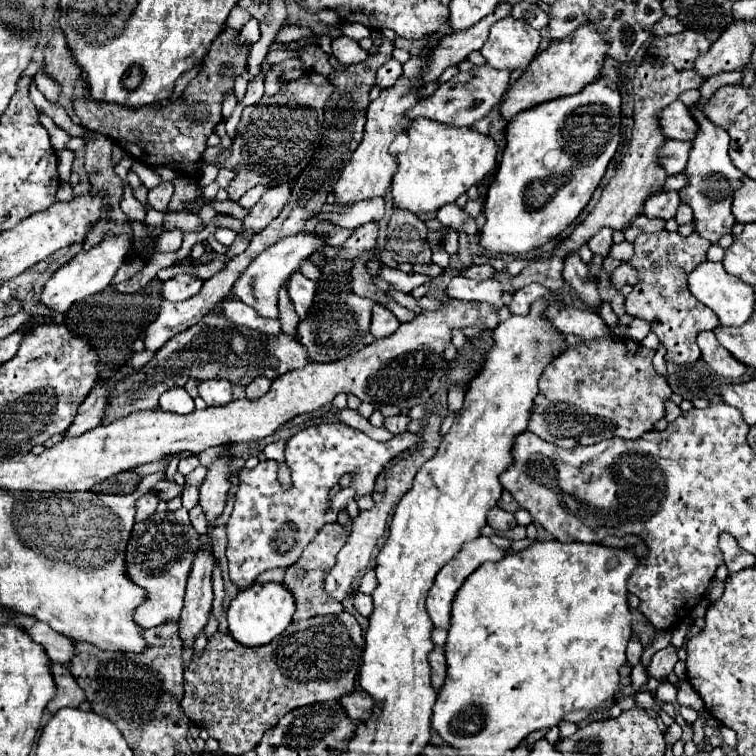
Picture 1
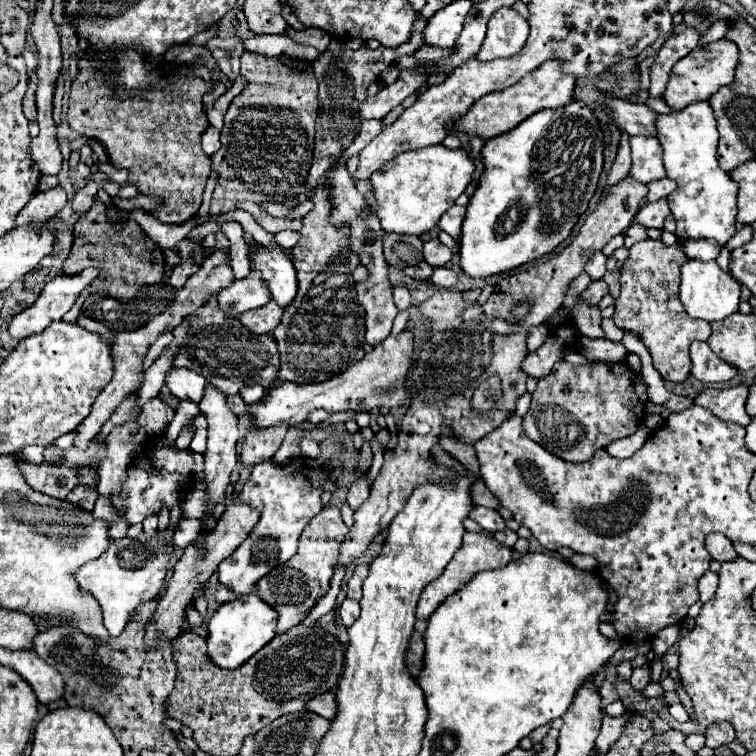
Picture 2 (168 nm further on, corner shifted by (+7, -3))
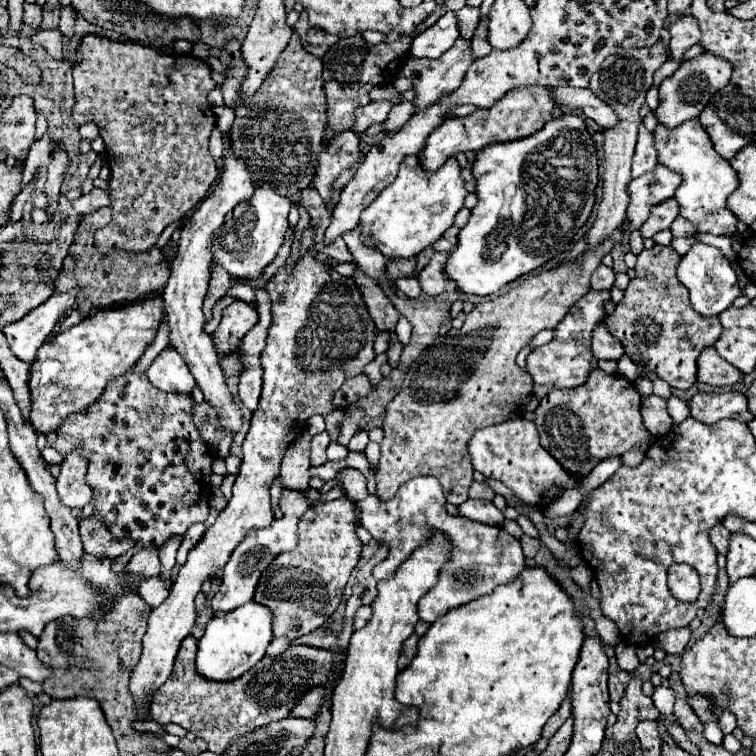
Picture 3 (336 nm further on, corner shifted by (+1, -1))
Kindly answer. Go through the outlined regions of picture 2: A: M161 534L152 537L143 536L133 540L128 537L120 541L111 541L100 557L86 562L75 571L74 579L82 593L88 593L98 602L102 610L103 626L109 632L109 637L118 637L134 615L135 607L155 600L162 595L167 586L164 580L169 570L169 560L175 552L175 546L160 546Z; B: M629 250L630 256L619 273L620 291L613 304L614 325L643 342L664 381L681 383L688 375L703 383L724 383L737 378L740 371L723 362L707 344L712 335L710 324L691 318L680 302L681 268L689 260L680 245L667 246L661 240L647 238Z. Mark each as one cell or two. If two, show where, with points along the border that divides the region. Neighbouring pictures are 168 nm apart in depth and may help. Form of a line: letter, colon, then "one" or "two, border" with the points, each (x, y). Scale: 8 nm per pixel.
A: one
B: two, border (706, 341), (695, 340), (688, 348), (691, 359), (691, 374)

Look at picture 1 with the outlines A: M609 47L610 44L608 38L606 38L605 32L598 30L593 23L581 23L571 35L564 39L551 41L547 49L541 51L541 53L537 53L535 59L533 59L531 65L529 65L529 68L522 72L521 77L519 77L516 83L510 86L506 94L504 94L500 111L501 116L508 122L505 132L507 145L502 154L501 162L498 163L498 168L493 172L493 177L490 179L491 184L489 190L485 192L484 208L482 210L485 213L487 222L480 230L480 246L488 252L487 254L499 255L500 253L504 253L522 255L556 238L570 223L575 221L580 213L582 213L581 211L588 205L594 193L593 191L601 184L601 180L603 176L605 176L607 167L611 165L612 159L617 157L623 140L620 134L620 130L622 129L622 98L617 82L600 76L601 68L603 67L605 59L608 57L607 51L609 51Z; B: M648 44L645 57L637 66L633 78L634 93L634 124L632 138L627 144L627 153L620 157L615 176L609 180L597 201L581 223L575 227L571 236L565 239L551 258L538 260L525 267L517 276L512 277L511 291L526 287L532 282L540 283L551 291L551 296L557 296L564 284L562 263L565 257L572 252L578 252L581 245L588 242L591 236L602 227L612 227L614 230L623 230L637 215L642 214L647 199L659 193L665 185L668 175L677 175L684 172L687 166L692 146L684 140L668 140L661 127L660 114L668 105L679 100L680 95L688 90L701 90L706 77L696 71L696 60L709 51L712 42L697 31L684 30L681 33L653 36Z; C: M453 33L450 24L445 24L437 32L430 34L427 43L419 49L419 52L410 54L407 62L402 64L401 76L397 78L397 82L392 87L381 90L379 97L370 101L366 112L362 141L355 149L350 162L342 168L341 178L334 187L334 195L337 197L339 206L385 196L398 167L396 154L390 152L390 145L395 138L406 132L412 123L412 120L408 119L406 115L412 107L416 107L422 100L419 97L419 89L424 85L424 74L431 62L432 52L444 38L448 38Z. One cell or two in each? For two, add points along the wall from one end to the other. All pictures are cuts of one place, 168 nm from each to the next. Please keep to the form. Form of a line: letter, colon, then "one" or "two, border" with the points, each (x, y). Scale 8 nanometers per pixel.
A: two, border (599, 76), (575, 93), (539, 102), (517, 112), (507, 121)
B: two, border (668, 141), (660, 148), (658, 157), (658, 162), (664, 168), (667, 175)
C: one

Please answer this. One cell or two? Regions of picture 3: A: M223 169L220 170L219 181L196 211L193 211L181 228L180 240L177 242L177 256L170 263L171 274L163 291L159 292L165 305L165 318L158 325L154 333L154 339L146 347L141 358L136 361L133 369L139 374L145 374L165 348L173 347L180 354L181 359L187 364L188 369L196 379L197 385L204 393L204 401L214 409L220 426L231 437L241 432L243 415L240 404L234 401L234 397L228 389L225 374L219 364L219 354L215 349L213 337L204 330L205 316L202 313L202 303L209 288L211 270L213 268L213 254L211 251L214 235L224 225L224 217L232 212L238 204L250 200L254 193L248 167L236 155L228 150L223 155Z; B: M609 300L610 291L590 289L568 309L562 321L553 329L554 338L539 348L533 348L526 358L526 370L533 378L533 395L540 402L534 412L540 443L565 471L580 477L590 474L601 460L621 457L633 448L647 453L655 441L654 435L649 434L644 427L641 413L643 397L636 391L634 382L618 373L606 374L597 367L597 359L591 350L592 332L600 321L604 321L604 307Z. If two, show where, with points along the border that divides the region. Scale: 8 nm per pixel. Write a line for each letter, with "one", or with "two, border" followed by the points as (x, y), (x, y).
A: two, border (165, 316), (168, 327), (168, 343), (171, 346)
B: two, border (597, 367), (587, 374), (585, 380), (579, 386), (556, 386), (539, 399)

